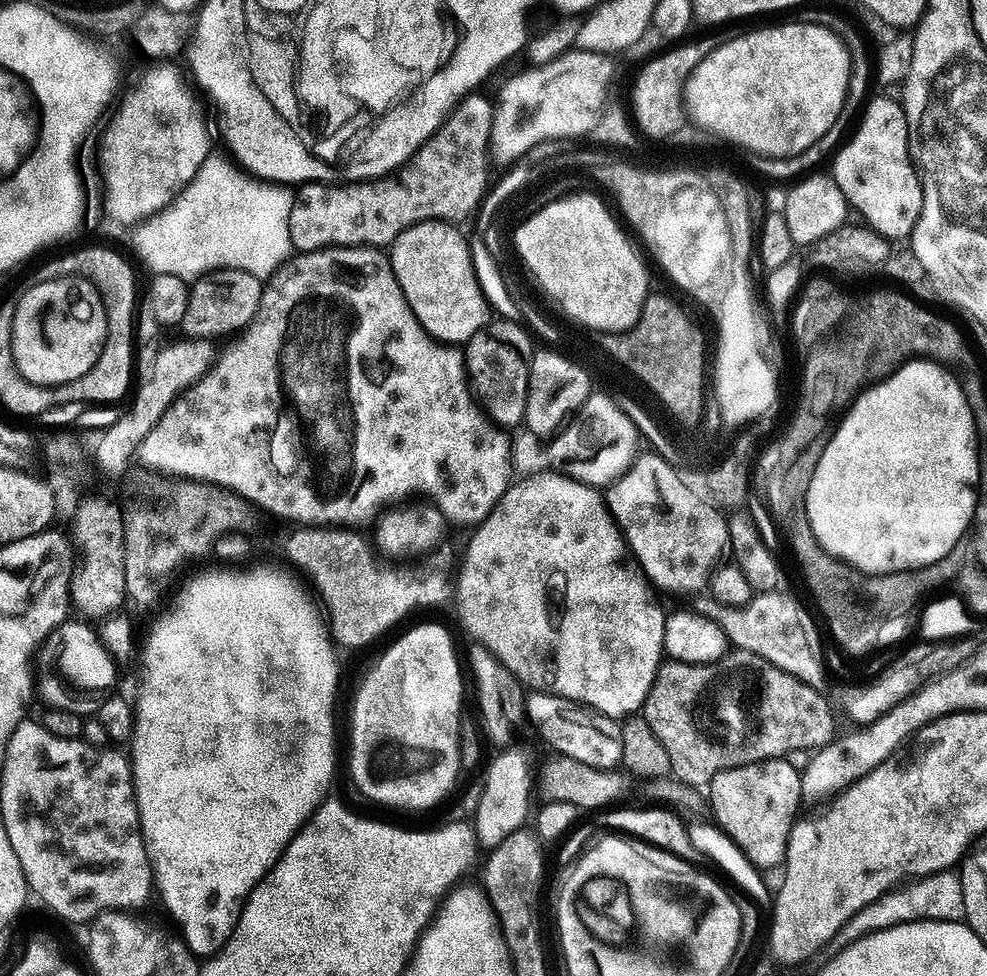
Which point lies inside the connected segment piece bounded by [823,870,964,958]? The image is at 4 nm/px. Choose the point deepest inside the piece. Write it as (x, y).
(939, 897)

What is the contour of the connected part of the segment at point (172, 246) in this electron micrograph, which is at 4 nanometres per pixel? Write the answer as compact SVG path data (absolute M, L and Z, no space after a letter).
M209 155L208 161L175 200L135 225L136 233L132 240L136 243L136 252L144 259L145 266L152 268L153 273L174 274L174 278L191 282L217 268L233 268L267 278L293 255L294 249L290 242L293 189L257 178L233 163L227 155L216 155Z

